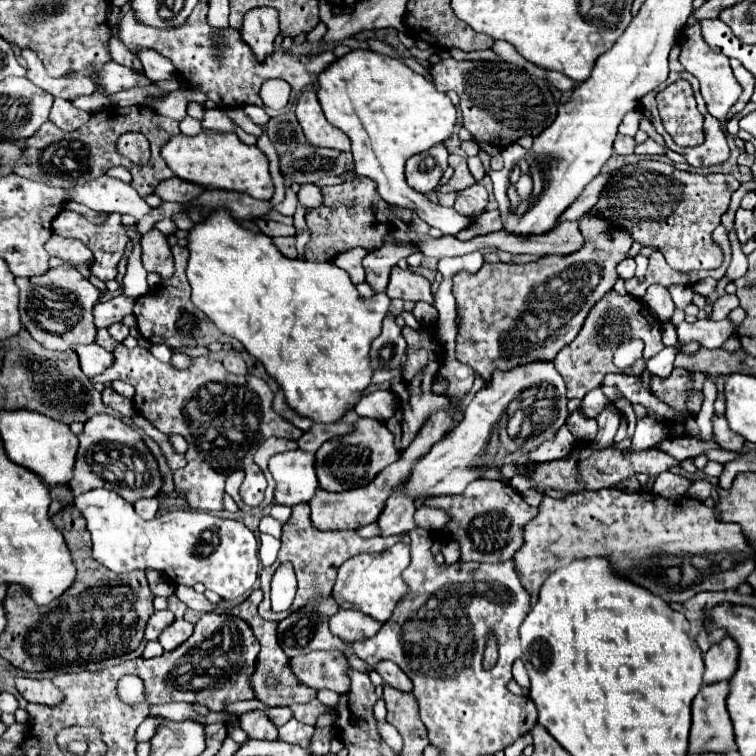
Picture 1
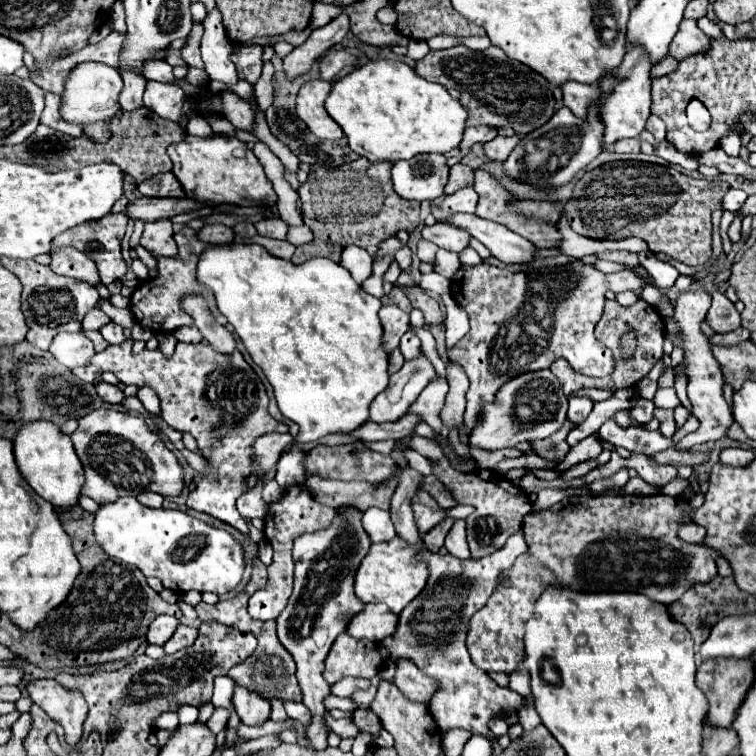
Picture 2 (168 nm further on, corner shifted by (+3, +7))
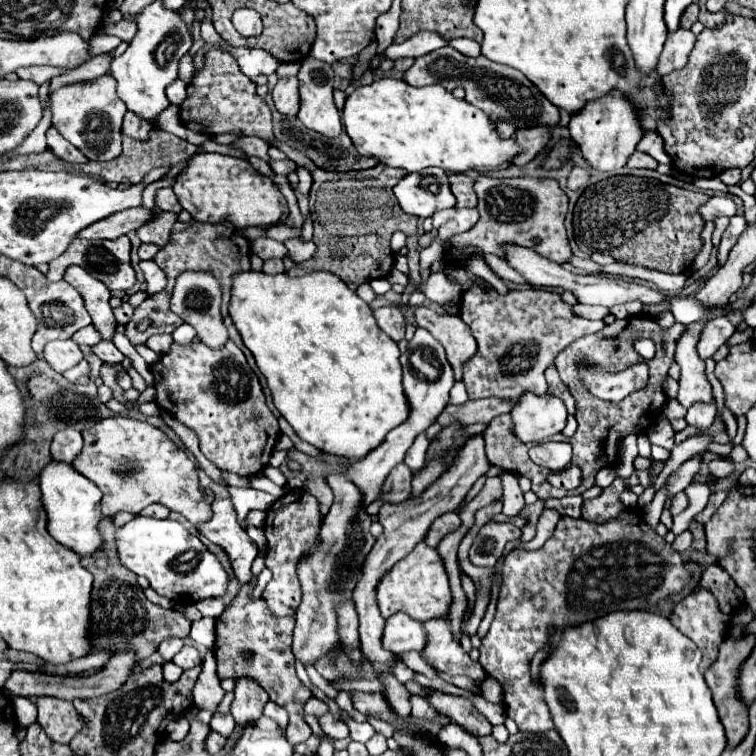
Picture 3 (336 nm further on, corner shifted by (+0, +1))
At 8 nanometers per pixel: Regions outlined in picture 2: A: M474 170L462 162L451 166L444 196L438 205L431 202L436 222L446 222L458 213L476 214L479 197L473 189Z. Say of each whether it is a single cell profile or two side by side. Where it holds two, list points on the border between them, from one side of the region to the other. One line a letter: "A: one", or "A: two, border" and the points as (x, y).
A: two, border (472, 186), (464, 186), (455, 192), (445, 195)

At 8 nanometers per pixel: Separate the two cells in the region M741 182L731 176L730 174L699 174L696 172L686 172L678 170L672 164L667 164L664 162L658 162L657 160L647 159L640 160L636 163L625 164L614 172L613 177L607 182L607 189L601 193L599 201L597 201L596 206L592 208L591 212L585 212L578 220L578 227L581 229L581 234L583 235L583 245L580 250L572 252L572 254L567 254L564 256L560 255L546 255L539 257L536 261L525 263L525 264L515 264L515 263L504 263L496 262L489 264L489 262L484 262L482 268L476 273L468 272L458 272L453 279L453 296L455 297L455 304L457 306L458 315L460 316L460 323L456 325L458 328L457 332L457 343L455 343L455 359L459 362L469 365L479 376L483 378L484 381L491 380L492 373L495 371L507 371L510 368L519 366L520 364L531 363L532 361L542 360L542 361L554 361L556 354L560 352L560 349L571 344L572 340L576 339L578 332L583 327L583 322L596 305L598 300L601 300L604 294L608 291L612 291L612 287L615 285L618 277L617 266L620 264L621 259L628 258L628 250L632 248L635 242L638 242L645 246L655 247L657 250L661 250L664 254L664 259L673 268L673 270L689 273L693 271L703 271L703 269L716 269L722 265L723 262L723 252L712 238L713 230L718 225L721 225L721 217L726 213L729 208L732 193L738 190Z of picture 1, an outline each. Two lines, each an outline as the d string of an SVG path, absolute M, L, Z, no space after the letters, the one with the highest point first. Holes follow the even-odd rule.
M640 160L636 163L625 164L614 172L607 182L607 189L601 193L596 206L590 214L600 214L608 219L610 224L624 228L635 242L645 246L655 247L664 254L664 259L673 270L689 273L716 269L722 265L723 252L712 238L713 230L721 225L721 217L729 208L732 193L738 190L741 182L730 174L699 174L678 170L672 164L657 160Z
M585 212L577 223L583 235L583 245L572 254L546 255L525 264L484 262L476 273L462 271L454 276L453 296L461 319L456 325L455 359L469 365L484 381L491 380L495 371L507 371L536 360L554 361L560 349L576 339L591 308L604 294L612 291L619 278L617 266L621 259L628 258L628 250L635 240L624 228L611 225L600 214Z

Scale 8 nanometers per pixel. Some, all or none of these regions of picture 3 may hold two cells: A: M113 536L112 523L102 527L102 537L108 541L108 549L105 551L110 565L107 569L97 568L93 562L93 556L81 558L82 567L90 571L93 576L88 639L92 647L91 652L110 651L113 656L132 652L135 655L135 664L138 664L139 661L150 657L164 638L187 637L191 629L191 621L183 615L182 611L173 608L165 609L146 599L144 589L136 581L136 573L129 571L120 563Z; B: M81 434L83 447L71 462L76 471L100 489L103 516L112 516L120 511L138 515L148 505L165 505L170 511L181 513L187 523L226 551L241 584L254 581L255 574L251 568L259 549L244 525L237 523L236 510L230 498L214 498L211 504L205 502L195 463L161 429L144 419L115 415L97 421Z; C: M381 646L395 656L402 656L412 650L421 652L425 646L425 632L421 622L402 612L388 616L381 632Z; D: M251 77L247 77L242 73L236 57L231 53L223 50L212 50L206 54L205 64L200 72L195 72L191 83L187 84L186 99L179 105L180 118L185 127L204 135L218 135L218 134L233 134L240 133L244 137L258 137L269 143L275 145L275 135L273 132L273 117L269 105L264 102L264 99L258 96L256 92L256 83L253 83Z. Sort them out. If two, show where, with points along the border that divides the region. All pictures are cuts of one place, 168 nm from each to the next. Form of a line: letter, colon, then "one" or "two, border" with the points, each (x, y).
A: one
B: two, border (211, 504), (210, 514), (198, 527), (199, 529)
C: one
D: one

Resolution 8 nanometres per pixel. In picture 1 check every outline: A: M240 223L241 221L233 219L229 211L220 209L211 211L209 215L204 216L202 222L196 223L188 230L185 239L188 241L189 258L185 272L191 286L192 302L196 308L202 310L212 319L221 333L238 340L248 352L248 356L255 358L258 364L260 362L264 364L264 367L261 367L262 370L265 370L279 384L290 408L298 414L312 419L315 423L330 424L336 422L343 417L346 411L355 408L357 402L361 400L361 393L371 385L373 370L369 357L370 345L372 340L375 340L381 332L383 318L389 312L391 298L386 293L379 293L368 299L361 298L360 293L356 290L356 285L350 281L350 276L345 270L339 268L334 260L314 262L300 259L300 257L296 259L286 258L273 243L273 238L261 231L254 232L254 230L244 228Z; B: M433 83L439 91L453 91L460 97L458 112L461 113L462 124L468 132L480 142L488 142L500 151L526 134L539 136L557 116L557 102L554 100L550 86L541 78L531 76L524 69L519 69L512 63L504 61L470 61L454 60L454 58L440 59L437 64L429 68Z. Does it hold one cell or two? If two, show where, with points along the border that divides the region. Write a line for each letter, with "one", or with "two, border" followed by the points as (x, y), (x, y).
A: one
B: one

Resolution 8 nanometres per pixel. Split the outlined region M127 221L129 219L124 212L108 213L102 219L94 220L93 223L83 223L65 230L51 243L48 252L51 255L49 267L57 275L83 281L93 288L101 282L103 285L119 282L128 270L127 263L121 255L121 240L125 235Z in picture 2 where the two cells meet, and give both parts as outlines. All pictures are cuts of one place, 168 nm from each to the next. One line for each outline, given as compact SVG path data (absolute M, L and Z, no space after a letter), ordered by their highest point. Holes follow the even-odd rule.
M124 212L108 213L102 219L94 220L93 223L73 226L71 229L65 230L62 235L55 237L48 253L53 254L63 248L77 249L77 251L85 253L95 263L103 285L119 282L128 270L127 263L125 263L125 259L121 255L121 240L125 235L127 221L129 219Z
M63 248L50 255L49 267L57 275L83 281L88 285L92 285L93 288L101 283L95 263L85 253L77 251L77 249Z

